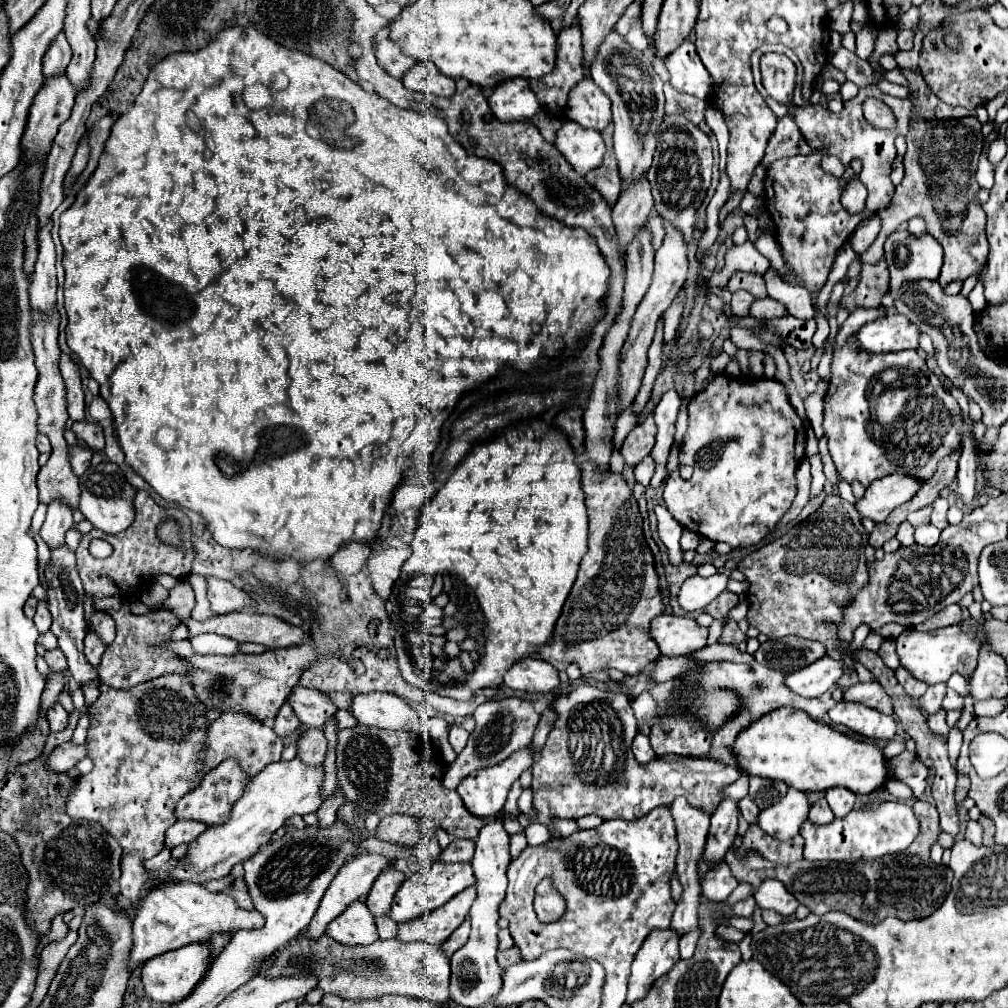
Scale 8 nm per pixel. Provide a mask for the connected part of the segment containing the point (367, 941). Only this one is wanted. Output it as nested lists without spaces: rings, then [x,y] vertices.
[[[353,901],[327,927],[327,935],[343,945],[371,945],[379,939],[375,921],[365,903]]]

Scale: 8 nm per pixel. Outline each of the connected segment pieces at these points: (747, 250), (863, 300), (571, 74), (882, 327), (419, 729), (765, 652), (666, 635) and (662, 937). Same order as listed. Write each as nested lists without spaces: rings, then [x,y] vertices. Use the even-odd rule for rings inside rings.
[[[745,241],[743,245],[733,245],[731,249],[725,251],[725,267],[706,279],[705,285],[723,287],[723,285],[727,285],[729,277],[737,271],[765,275],[769,267],[771,267],[771,263],[755,249],[755,245],[751,241]]]
[[[881,259],[877,265],[863,263],[861,281],[857,289],[849,297],[840,299],[838,308],[853,311],[857,307],[879,307],[887,287],[889,287],[889,271],[885,259]]]
[[[577,21],[559,33],[559,51],[557,65],[553,73],[543,77],[541,81],[529,81],[531,91],[535,91],[539,103],[549,111],[563,111],[567,107],[567,95],[585,77],[583,71],[583,45],[581,45],[581,29]]]
[[[889,315],[863,325],[857,339],[871,353],[889,353],[901,349],[917,349],[921,331],[903,315]]]
[[[379,691],[371,695],[357,695],[353,697],[349,711],[357,717],[361,725],[407,731],[409,735],[419,735],[423,741],[429,739],[429,731],[421,715],[397,695]]]
[[[783,637],[783,639],[769,639],[761,643],[755,653],[755,661],[765,667],[771,667],[783,675],[791,671],[799,671],[825,655],[823,643],[799,639],[799,637]]]
[[[665,613],[653,619],[651,635],[655,641],[659,641],[663,655],[689,657],[707,645],[709,629],[699,625],[693,617],[677,617]]]
[[[653,931],[631,965],[627,1005],[647,997],[651,985],[679,961],[679,935],[675,931]]]

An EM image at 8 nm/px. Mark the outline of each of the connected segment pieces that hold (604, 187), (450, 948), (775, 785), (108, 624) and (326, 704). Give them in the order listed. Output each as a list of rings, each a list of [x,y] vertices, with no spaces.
[[[605,127],[601,131],[603,135],[603,141],[605,141],[605,157],[601,161],[601,165],[593,171],[589,171],[585,175],[587,183],[591,183],[593,187],[597,187],[601,191],[601,195],[607,199],[607,203],[611,203],[611,207],[615,205],[615,199],[619,197],[619,191],[621,191],[621,177],[619,177],[619,169],[617,169],[617,159],[615,159],[615,153],[613,153],[613,127]]]
[[[465,919],[465,921],[461,923],[461,927],[441,945],[443,951],[447,951],[447,955],[453,955],[459,947],[465,945],[465,941],[467,941],[467,937],[469,937],[469,931],[471,931],[471,923],[469,923],[469,919]]]
[[[751,777],[749,797],[757,803],[759,809],[767,809],[775,805],[787,793],[787,785],[783,781],[773,781],[765,777]]]
[[[95,611],[89,619],[89,631],[99,635],[99,639],[109,645],[115,639],[115,621],[103,611]]]
[[[295,687],[289,695],[289,703],[293,711],[299,715],[301,723],[305,723],[307,727],[323,729],[327,721],[335,721],[335,703],[325,693],[319,693],[315,689]]]

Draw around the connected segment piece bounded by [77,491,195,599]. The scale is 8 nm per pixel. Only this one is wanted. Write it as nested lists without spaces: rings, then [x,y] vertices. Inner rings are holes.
[[[137,491],[133,497],[133,507],[135,507],[135,521],[131,527],[127,527],[125,531],[117,533],[117,535],[105,535],[103,531],[91,529],[89,533],[85,533],[81,537],[81,543],[77,547],[77,571],[79,577],[85,585],[85,593],[89,593],[93,599],[97,597],[115,597],[119,595],[121,599],[129,599],[131,597],[131,585],[143,585],[147,583],[155,573],[169,573],[173,577],[183,577],[191,573],[191,563],[193,563],[193,549],[191,545],[187,545],[187,541],[183,539],[181,533],[181,549],[169,543],[163,543],[157,537],[157,525],[165,519],[175,519],[181,525],[181,531],[189,531],[189,519],[183,511],[179,509],[161,509],[145,491]],[[91,537],[99,537],[105,539],[107,543],[111,543],[113,553],[107,559],[95,559],[89,555],[87,547]]]

